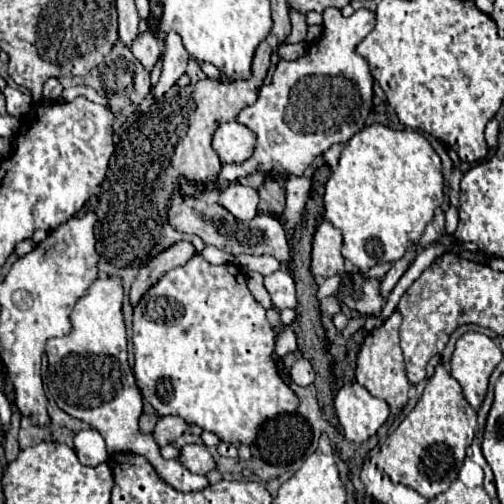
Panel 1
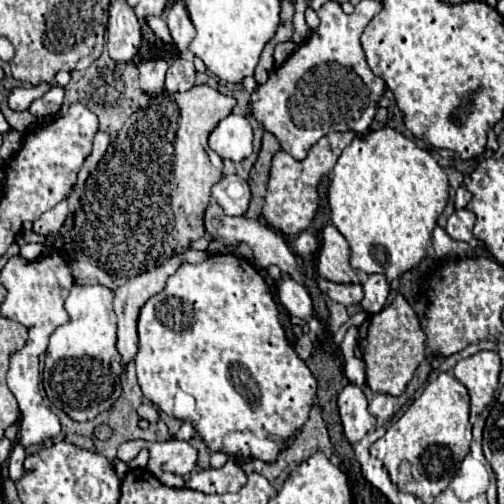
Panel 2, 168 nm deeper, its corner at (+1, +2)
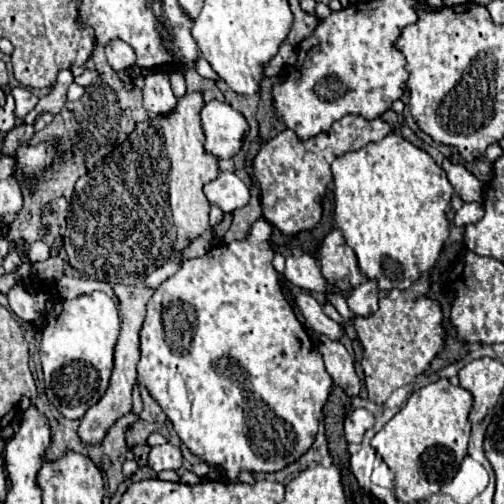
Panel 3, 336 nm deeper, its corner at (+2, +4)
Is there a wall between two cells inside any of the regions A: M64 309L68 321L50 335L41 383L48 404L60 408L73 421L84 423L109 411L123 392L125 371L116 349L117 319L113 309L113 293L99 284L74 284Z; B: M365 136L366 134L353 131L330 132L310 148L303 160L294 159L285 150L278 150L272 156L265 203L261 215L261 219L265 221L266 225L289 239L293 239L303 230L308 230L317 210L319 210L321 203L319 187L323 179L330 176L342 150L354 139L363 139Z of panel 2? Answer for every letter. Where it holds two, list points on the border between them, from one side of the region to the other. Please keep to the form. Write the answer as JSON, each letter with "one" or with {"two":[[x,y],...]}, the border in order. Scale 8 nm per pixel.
{"A":"one","B":"one"}

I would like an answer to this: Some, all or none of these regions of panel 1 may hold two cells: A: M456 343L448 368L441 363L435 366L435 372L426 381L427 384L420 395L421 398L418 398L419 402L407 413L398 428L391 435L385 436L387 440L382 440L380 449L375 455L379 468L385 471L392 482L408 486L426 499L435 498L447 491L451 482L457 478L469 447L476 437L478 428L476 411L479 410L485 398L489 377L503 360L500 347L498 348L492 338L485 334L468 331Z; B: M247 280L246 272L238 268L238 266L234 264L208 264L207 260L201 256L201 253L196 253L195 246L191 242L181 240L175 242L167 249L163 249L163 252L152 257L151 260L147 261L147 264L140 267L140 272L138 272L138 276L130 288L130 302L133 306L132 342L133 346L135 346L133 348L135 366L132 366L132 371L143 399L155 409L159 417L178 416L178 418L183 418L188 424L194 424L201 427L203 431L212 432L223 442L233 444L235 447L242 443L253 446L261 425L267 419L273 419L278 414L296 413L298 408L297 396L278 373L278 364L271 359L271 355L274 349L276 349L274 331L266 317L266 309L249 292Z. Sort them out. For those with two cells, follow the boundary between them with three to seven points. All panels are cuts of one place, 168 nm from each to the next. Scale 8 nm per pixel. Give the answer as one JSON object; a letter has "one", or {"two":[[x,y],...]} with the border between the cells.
{"A":{"two":[[448,367],[450,375],[460,386],[462,396],[476,410]]},"B":{"two":[[195,252],[182,265],[173,267],[162,275],[133,307]]}}

